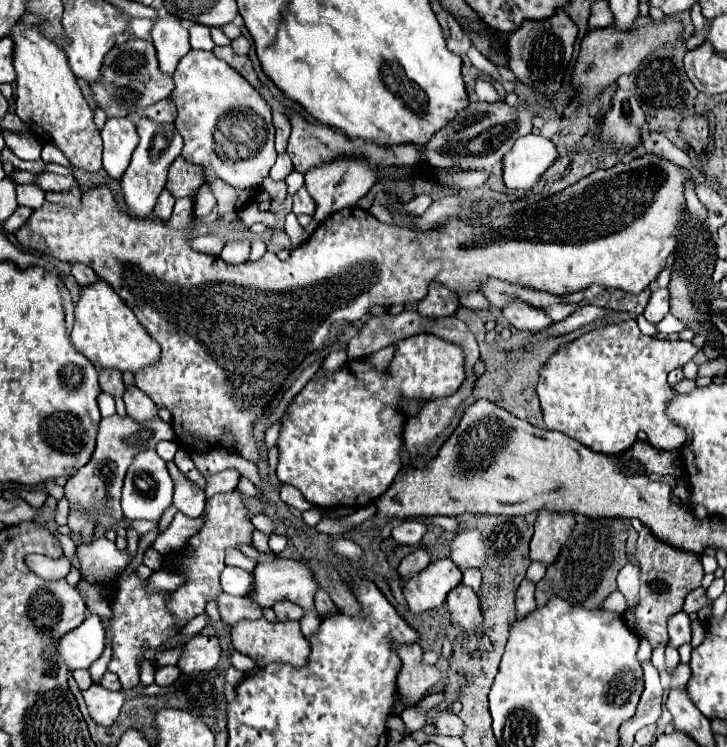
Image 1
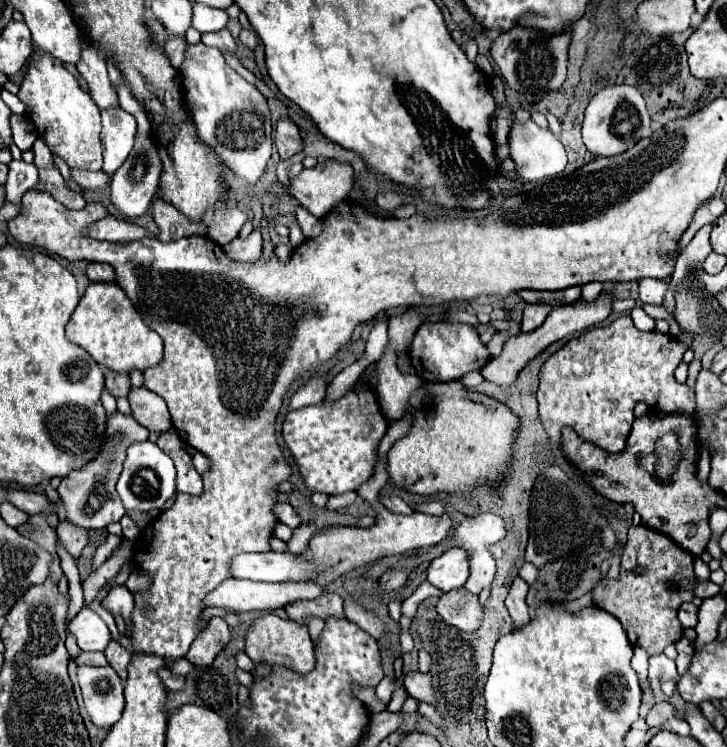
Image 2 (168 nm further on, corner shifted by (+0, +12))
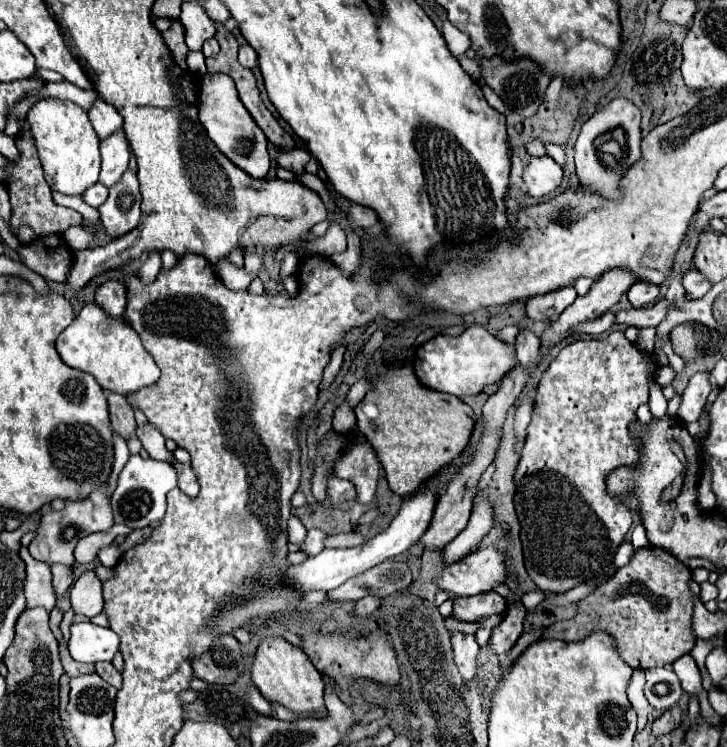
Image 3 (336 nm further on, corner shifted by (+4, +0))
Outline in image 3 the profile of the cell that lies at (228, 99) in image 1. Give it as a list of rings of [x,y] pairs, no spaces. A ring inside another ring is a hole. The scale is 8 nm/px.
[[[202,74],[200,76],[200,96],[198,96],[198,120],[204,126],[208,138],[216,148],[238,168],[242,168],[252,178],[264,178],[270,170],[268,140],[264,132],[254,124],[250,112],[246,112],[242,100],[238,98],[236,86],[226,74]]]

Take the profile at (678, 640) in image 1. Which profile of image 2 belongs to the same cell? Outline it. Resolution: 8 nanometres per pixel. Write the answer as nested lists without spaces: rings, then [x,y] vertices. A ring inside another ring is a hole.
[[[682,604],[678,618],[682,622],[682,628],[694,628],[698,624],[698,606],[696,604]]]

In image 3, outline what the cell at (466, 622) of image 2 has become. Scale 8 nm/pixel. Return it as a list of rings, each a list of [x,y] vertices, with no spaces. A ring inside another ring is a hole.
[[[450,632],[452,634],[452,648],[454,648],[454,662],[464,676],[464,680],[472,680],[476,676],[476,654],[480,650],[474,634]]]

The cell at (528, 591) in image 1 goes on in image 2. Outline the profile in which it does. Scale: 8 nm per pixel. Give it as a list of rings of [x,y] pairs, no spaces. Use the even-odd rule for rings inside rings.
[[[516,578],[514,584],[510,586],[510,594],[506,596],[506,608],[508,608],[516,628],[522,628],[530,622],[528,606],[526,606],[526,594],[528,594],[528,584],[522,578]]]

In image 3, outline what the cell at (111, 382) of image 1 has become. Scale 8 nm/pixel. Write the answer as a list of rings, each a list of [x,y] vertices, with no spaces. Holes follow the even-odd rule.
[[[108,394],[108,410],[110,410],[110,422],[112,428],[122,436],[122,438],[130,438],[134,436],[136,430],[136,420],[134,420],[134,412],[132,406],[128,404],[126,396],[122,394]]]

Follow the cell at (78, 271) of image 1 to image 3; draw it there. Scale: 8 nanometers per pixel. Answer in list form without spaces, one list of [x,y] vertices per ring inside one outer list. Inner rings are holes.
[[[108,280],[96,288],[96,298],[94,298],[110,316],[122,318],[124,308],[126,308],[126,288],[118,280]]]

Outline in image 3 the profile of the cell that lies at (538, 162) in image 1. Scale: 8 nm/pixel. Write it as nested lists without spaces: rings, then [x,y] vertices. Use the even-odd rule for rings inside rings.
[[[548,154],[530,156],[522,178],[528,186],[528,194],[540,198],[558,188],[558,184],[562,182],[562,166],[556,164]]]

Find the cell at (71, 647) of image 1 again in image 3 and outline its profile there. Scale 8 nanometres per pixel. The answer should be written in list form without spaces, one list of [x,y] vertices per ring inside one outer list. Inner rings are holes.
[[[92,622],[84,624],[72,624],[70,628],[70,640],[68,648],[74,660],[78,662],[100,662],[100,660],[112,660],[118,652],[118,634],[110,628],[96,626]]]

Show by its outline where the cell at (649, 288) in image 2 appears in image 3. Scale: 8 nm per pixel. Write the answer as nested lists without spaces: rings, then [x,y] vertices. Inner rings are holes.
[[[636,282],[630,290],[628,290],[628,300],[634,308],[644,308],[648,304],[652,304],[658,296],[658,286],[654,284],[642,284],[642,282]]]

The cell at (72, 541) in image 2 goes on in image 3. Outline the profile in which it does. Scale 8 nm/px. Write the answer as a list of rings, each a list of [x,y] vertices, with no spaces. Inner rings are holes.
[[[54,564],[52,566],[52,584],[56,590],[56,596],[62,596],[74,582],[74,574],[72,574],[72,566],[66,564]]]

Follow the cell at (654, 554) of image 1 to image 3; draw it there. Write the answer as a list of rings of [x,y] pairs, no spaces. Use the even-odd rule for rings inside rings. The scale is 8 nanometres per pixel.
[[[656,546],[638,548],[634,550],[630,562],[624,568],[620,568],[612,578],[608,578],[592,594],[588,594],[584,600],[578,602],[578,614],[574,618],[552,624],[544,632],[544,638],[558,638],[558,640],[566,638],[568,642],[576,642],[592,630],[604,630],[614,638],[616,648],[628,666],[648,670],[648,668],[672,664],[676,658],[688,654],[696,640],[692,634],[690,616],[692,616],[692,608],[698,596],[692,594],[690,580],[692,580],[692,572],[680,560],[676,560],[670,552],[656,548]]]

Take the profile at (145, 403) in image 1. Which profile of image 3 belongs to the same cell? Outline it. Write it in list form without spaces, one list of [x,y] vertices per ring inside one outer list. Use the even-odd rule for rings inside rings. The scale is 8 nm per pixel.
[[[150,422],[138,424],[136,426],[136,436],[140,438],[140,442],[142,442],[142,446],[144,446],[144,450],[148,452],[150,458],[166,460],[166,462],[172,460],[172,454],[164,446],[164,436],[154,424],[150,424]]]

